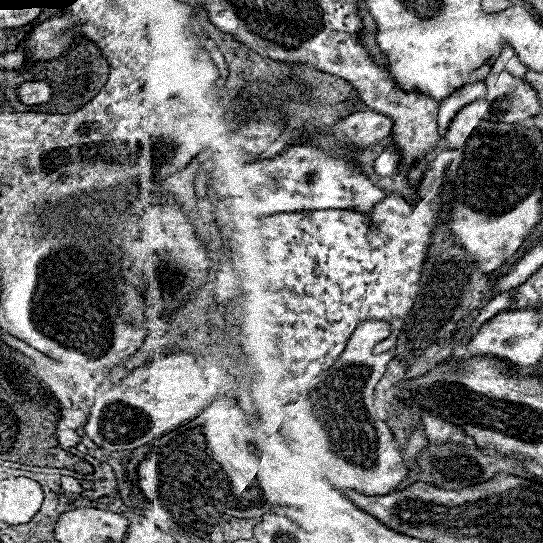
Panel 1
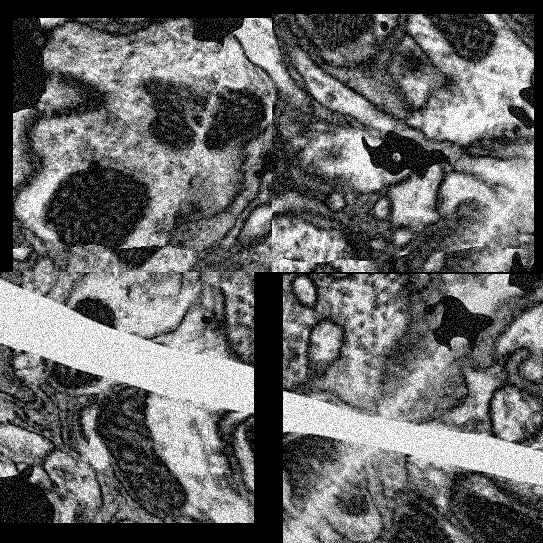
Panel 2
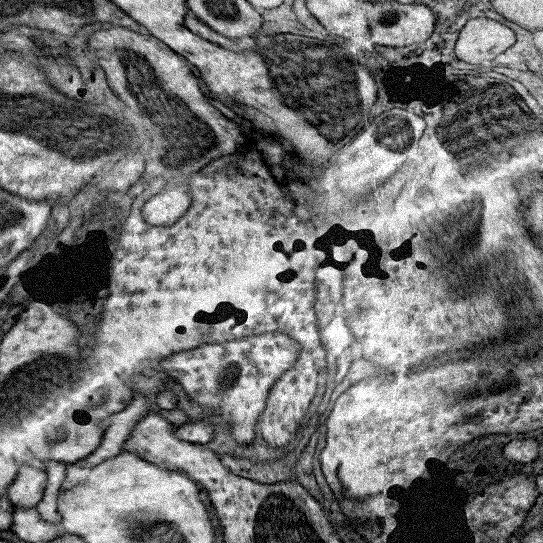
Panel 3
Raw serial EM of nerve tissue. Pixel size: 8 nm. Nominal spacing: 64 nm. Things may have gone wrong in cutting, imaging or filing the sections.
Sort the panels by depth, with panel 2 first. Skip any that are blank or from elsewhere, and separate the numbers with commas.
2, 1, 3

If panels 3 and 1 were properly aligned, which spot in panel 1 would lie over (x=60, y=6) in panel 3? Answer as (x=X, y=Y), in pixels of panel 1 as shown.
(x=440, y=507)

